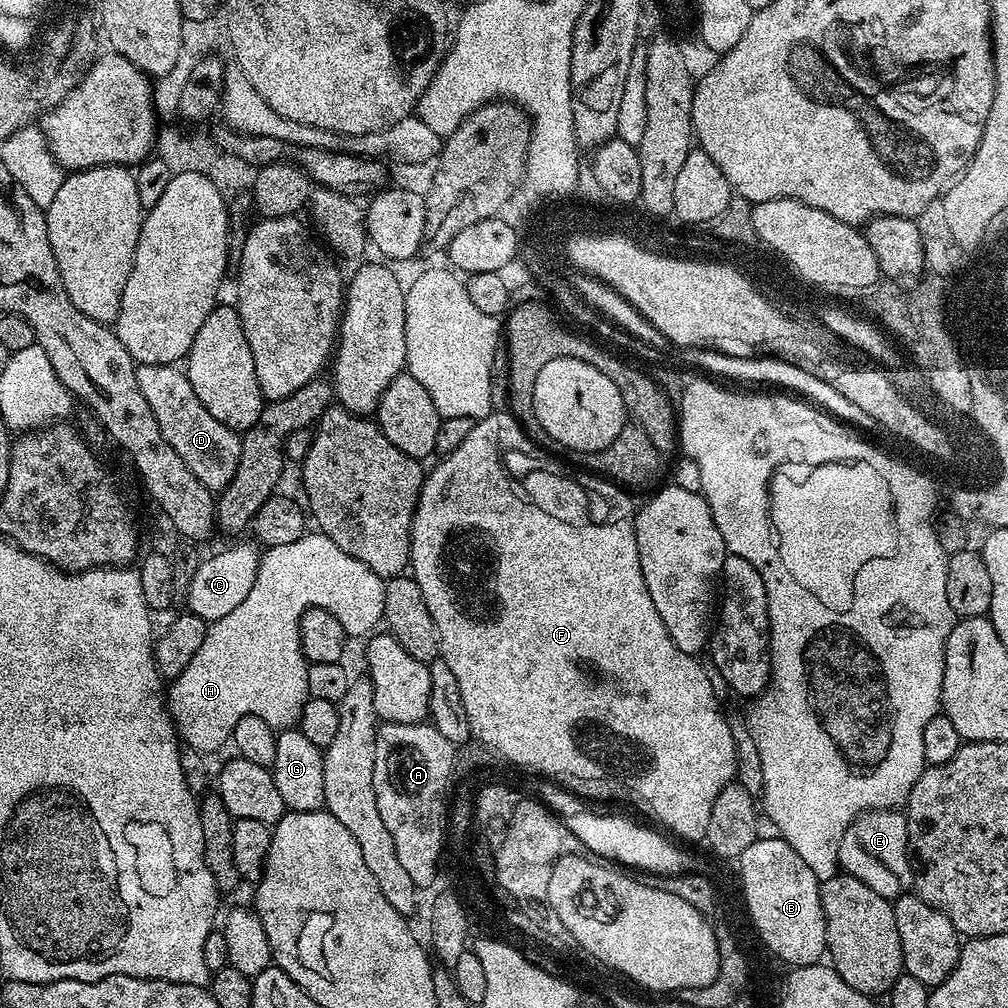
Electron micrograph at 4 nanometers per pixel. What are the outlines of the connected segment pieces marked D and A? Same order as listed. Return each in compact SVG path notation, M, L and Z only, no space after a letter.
M137 364L138 386L142 394L146 394L146 402L150 402L150 410L154 410L166 442L178 450L178 458L190 466L194 478L213 490L225 488L230 478L234 478L234 470L238 470L240 436L233 428L222 426L222 422L198 402L187 371L178 369L176 364Z
M431 723L418 724L385 724L376 729L374 742L374 798L378 802L378 814L382 814L382 823L390 830L390 838L394 838L398 859L402 862L406 874L414 878L417 886L431 885L437 879L437 849L444 839L440 831L443 809L444 786L452 779L456 748L438 734Z

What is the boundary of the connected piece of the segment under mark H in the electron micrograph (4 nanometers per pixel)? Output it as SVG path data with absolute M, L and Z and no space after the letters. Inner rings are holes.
M319 530L305 531L304 536L298 538L298 542L286 542L286 546L264 548L260 552L260 575L257 576L250 594L246 594L242 606L237 606L235 610L230 610L230 614L226 614L226 618L218 618L208 624L208 633L206 638L202 638L202 646L198 649L198 654L194 654L194 658L190 658L190 662L186 665L186 670L182 670L182 674L178 674L176 679L167 685L168 713L172 715L172 722L176 726L179 739L187 747L198 750L201 754L209 754L208 752L216 752L223 744L227 745L231 741L234 726L238 726L238 718L257 716L262 718L262 722L269 724L273 730L293 727L299 721L304 704L310 698L308 687L306 686L309 662L305 659L303 646L300 644L300 620L304 612L310 608L324 608L342 624L348 634L367 637L377 627L375 624L379 625L383 621L385 583L385 577L374 574L374 570L370 570L370 566L366 566L358 558L350 558L350 554L346 554L346 550L334 546L334 542L330 542L330 538L326 538L323 532Z

